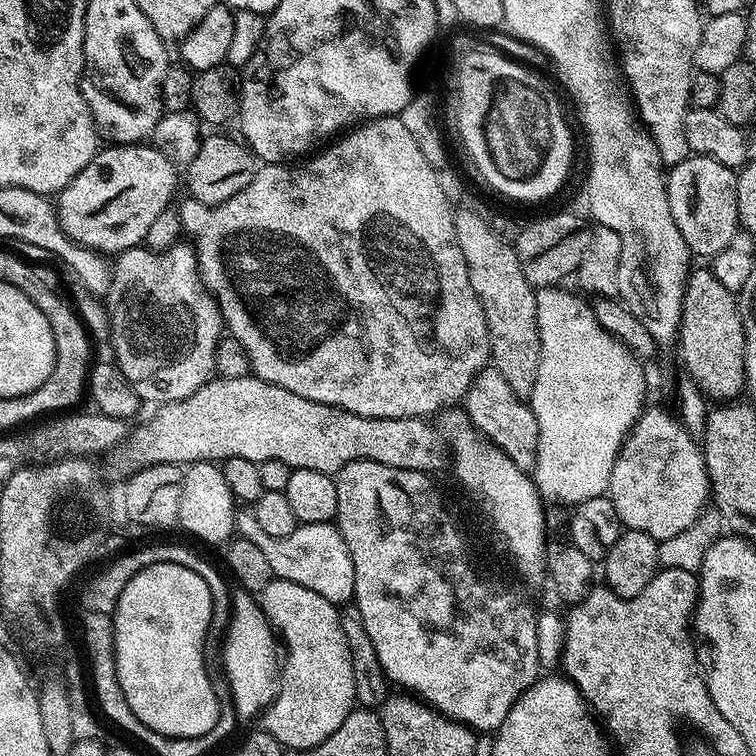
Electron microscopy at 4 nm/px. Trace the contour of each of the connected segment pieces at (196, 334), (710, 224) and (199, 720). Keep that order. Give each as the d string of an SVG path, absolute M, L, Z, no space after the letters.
M178 242L172 248L167 248L165 252L153 252L147 246L137 246L128 248L125 252L119 253L115 257L112 267L112 286L106 297L108 303L108 328L112 331L112 352L114 363L120 369L120 373L130 382L130 386L140 395L141 401L152 403L152 406L163 406L173 404L175 400L185 400L190 398L190 394L194 394L194 390L198 390L202 385L207 384L213 379L216 371L216 347L220 345L222 333L220 333L220 312L217 301L213 299L207 288L204 286L203 280L200 278L200 267L196 261L196 250L191 243Z
M690 154L682 162L671 165L666 176L668 186L668 201L670 202L670 214L674 214L674 222L686 242L689 253L693 257L705 256L711 258L716 256L734 238L738 231L738 206L736 205L736 172L723 165L710 156L699 156Z
M150 565L142 570L138 570L136 574L126 583L125 589L121 591L117 598L116 611L112 615L112 624L114 630L114 654L116 655L116 669L118 670L118 686L122 686L122 694L126 698L126 702L130 706L130 710L134 710L136 717L150 730L158 730L160 732L176 732L177 736L196 736L196 732L205 732L207 728L212 728L212 720L216 720L216 701L212 700L212 692L216 688L208 688L208 679L204 676L204 664L200 664L200 640L204 640L204 624L208 624L208 588L204 588L204 584L200 584L200 580L196 580L196 576L192 576L192 572L184 572L184 568L152 568Z

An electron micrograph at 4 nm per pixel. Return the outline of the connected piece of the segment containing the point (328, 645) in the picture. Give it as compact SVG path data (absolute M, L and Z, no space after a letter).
M275 578L270 582L270 586L266 586L266 590L258 594L258 603L268 617L268 623L278 633L283 651L284 648L288 651L288 657L285 660L283 657L282 660L278 691L262 716L263 731L269 732L285 749L313 748L326 742L326 738L330 738L330 734L334 734L334 730L338 730L338 726L346 722L357 703L350 647L347 645L342 627L339 626L337 605L322 598L322 594L314 594L314 590L306 590L306 586L298 586L298 582L286 582Z

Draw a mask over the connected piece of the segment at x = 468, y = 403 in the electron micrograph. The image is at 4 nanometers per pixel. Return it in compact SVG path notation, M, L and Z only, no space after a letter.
M485 366L470 382L462 401L462 411L468 416L468 420L477 432L481 432L493 446L502 452L510 462L514 462L518 467L525 470L531 469L536 463L536 451L538 450L538 422L532 413L531 403L525 397L514 394L510 390L509 384L502 379L502 374L491 366Z

